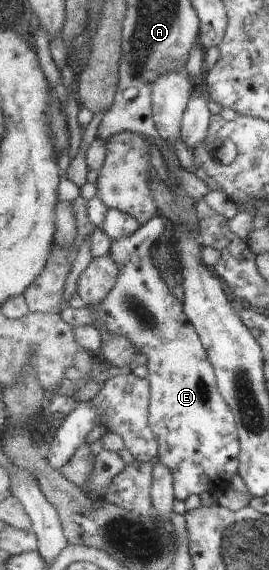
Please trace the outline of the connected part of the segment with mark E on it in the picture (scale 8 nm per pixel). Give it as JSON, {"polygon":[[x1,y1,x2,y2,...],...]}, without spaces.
{"polygon":[[163,216,153,218,141,225,140,229,128,237,114,240,112,259,120,265,118,281,106,301,98,307,84,306,80,309,67,306,61,317,73,327,96,327,110,331,111,335,124,335,132,343,135,350,147,358,147,379,151,386,149,407,149,423,159,442,159,461,172,469,174,477,175,499,186,501,190,495,202,495,205,491,232,487,234,475,239,475,241,461,241,438,239,437,237,419,225,398,222,397,217,383,217,374,209,354,198,336,195,326,185,315,183,303,172,295,168,285,160,275,160,271,152,257,152,245,168,231,168,220]]}

